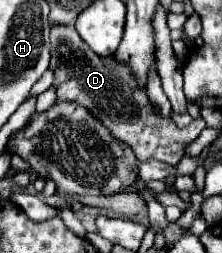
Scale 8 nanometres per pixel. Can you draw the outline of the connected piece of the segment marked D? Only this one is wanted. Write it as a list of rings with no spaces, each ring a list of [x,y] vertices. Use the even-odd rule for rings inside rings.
[[[53,26],[51,28],[51,68],[55,70],[55,86],[57,86],[57,100],[75,100],[91,108],[95,116],[119,136],[119,140],[127,142],[139,162],[147,160],[161,160],[167,164],[177,164],[183,158],[183,146],[193,142],[199,132],[205,128],[203,118],[193,120],[187,128],[179,130],[173,122],[159,118],[147,96],[135,88],[135,80],[127,76],[127,68],[115,64],[115,60],[95,56],[87,44],[79,38],[73,26]]]

